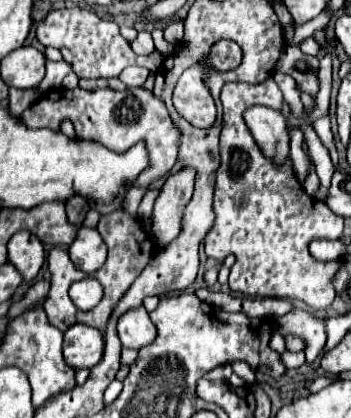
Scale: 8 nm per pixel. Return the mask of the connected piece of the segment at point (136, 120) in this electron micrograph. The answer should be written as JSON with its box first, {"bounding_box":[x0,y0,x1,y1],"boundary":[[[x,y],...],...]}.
{"bounding_box":[19,89,179,189],"boundary":[[[57,89],[43,97],[39,97],[33,105],[29,105],[23,115],[19,117],[23,125],[31,129],[53,129],[59,131],[61,123],[69,119],[75,127],[77,139],[95,141],[105,145],[107,149],[115,153],[125,153],[135,143],[145,143],[149,153],[149,167],[139,173],[139,177],[131,183],[133,187],[147,189],[153,181],[167,175],[177,159],[177,143],[179,143],[179,131],[173,127],[167,107],[153,97],[153,93],[145,89],[125,89],[125,91],[113,91],[113,89],[97,89],[97,91],[85,91],[85,89]]]}

